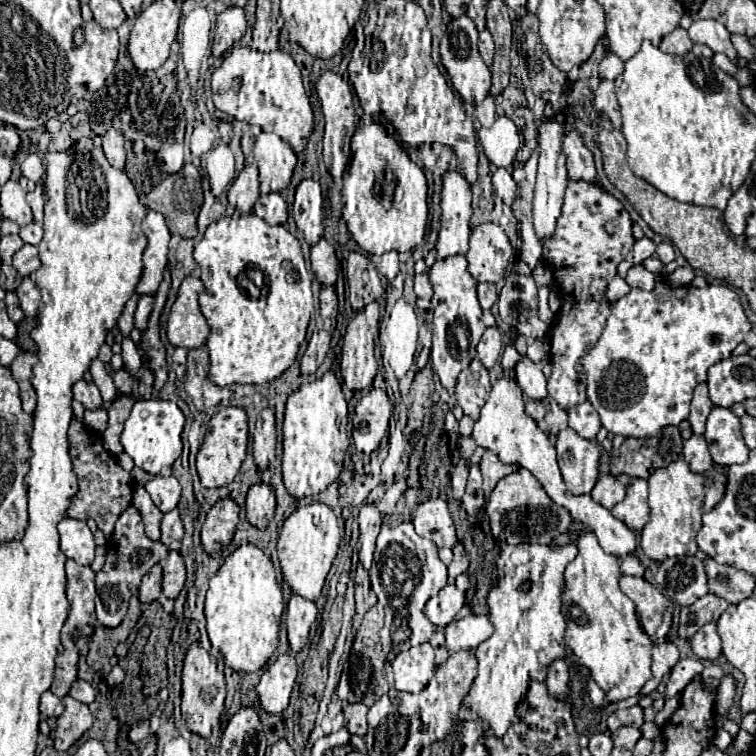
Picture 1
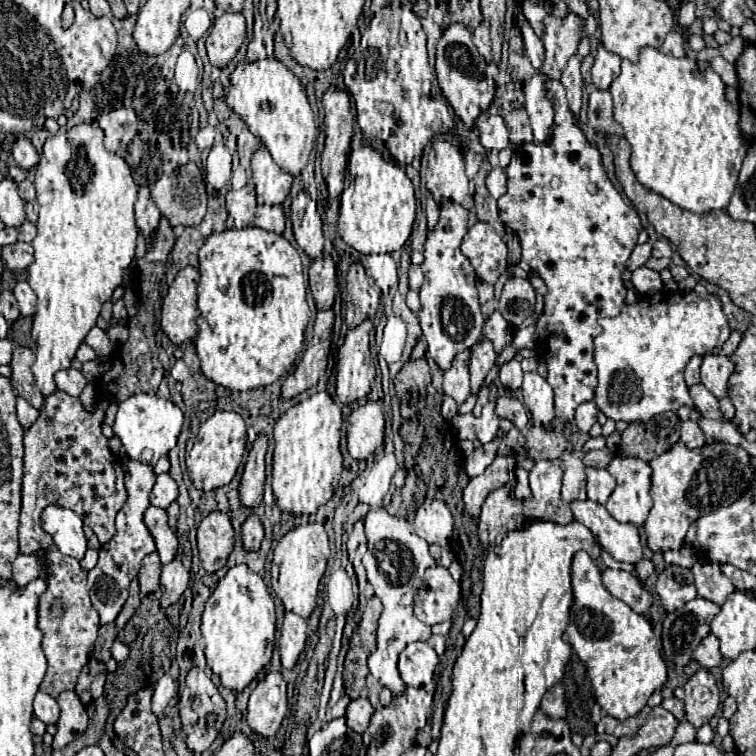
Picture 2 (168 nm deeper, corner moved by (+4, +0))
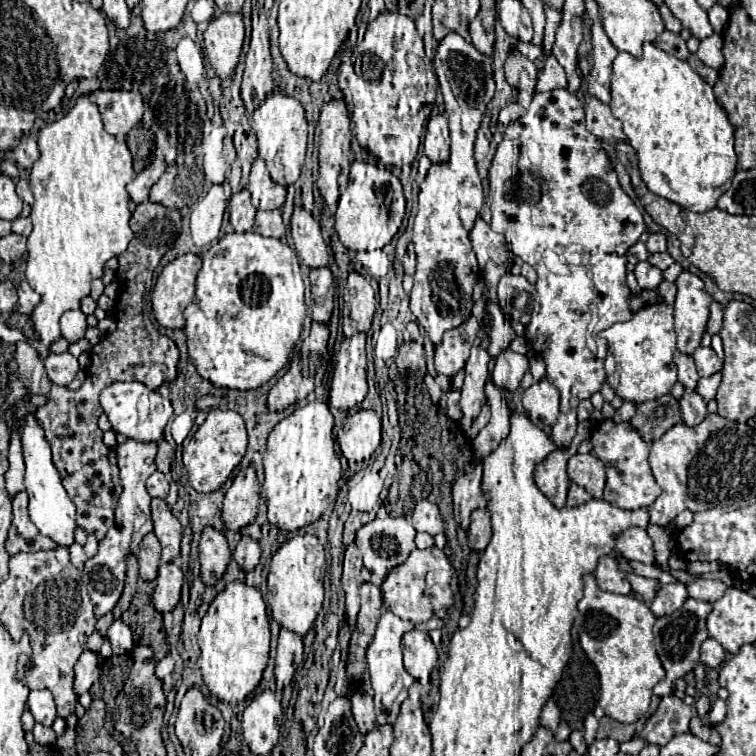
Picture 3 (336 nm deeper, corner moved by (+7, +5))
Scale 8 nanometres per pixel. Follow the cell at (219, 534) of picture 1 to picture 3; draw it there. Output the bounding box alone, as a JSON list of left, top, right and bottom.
[200,528,230,586]

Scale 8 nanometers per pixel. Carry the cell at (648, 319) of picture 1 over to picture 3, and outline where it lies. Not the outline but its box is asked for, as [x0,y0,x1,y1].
[600,302,676,404]

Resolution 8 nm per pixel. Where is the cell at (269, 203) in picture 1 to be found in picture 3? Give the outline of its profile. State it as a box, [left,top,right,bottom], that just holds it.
[254,210,286,238]

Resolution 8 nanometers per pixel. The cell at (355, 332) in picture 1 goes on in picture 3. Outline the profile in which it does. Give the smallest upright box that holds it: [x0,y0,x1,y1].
[330,334,368,410]

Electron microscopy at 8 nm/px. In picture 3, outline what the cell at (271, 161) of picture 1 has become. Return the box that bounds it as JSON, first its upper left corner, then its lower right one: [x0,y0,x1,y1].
[248,158,286,210]

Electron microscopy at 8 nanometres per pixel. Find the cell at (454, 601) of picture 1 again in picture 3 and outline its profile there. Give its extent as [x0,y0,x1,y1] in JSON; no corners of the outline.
[382,546,452,626]

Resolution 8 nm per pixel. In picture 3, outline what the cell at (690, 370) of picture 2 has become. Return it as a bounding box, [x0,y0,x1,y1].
[674,272,710,354]

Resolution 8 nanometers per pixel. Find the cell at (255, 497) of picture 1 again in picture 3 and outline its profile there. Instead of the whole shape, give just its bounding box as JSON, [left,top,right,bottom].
[234,536,260,572]

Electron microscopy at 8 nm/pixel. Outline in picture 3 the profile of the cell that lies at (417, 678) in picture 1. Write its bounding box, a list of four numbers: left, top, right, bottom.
[402,628,438,684]

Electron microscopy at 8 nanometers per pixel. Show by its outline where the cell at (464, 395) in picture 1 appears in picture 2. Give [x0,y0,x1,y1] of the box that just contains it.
[443,349,471,405]

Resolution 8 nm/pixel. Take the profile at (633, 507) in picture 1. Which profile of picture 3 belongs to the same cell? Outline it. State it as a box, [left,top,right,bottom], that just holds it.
[590,420,660,510]

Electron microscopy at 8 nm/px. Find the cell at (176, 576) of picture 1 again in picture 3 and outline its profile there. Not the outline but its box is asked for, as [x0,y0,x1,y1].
[152,562,182,612]

